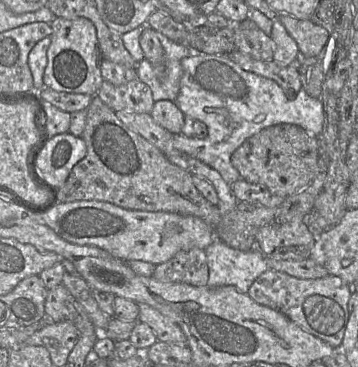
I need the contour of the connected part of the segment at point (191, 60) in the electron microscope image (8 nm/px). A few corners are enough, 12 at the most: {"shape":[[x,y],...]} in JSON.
{"shape":[[192,53],[174,101],[207,125],[176,149],[242,179],[232,154],[281,123],[319,138],[321,98],[227,55]]}

